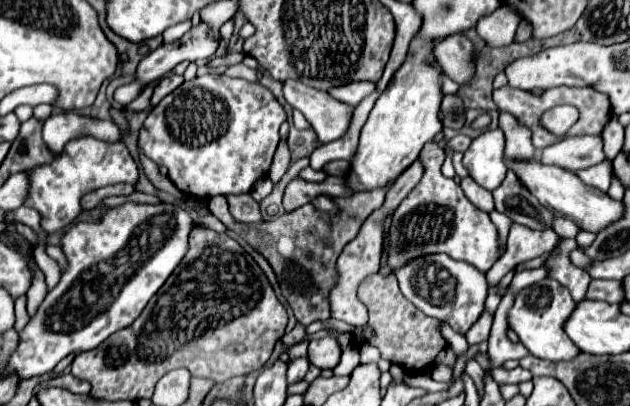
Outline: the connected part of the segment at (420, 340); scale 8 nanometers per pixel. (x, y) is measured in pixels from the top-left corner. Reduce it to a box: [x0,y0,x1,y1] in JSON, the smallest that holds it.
[358,273,446,373]

